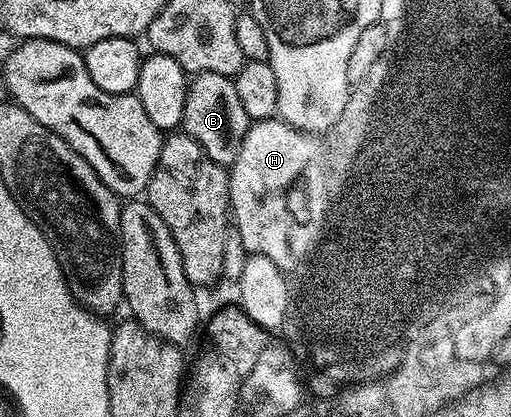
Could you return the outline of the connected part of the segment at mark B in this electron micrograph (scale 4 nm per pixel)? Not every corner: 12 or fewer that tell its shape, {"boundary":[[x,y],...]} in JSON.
{"boundary":[[192,76],[184,134],[232,167],[250,122],[230,76]]}

